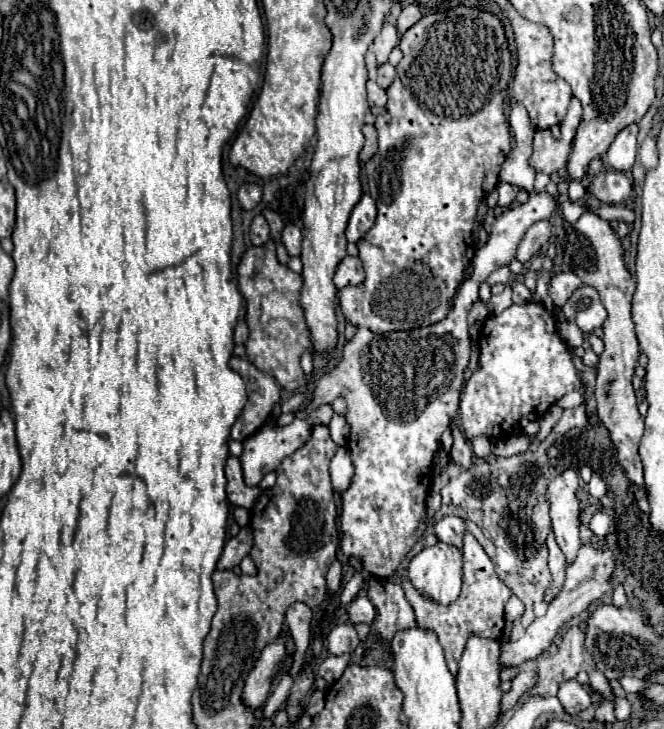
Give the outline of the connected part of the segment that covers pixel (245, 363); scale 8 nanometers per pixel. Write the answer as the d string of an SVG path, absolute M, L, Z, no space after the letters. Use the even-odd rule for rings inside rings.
M233 356L229 366L243 378L247 390L247 404L231 428L231 438L243 442L253 436L267 420L273 406L279 402L279 386L273 376L257 370L249 360Z

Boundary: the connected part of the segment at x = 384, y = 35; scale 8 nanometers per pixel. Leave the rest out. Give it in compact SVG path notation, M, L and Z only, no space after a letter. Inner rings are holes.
M385 22L383 28L381 28L381 32L379 32L379 36L375 36L375 40L373 40L373 52L377 56L377 64L387 62L387 56L397 46L397 42L399 42L397 28L393 24Z

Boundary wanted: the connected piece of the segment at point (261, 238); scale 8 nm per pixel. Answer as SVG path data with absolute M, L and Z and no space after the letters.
M261 214L253 218L249 236L251 236L251 242L253 242L255 246L261 246L261 244L265 244L265 242L269 240L269 224L267 224L267 220L265 220Z

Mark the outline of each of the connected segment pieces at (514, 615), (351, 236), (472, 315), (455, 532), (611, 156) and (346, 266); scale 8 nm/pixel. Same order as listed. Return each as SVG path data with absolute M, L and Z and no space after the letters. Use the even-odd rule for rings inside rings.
M511 596L505 602L505 622L515 622L523 614L523 602L517 596Z
M365 194L351 212L351 218L349 218L349 224L347 224L347 230L345 230L347 240L349 242L359 242L369 232L369 228L373 226L375 216L377 216L375 202L369 194Z
M477 300L475 304L473 304L473 308L471 308L471 312L469 312L469 324L473 326L475 324L475 320L477 318L485 318L489 314L489 308L481 302L481 300Z
M445 516L439 522L435 522L435 536L445 542L445 544L453 544L459 546L463 544L463 534L465 534L467 526L461 518L457 516Z
M637 124L623 128L607 150L607 162L619 172L627 172L637 156Z
M347 256L337 266L337 272L333 278L337 290L343 290L347 286L359 286L359 284L363 284L363 280L365 280L365 272L363 272L363 264L357 256Z

